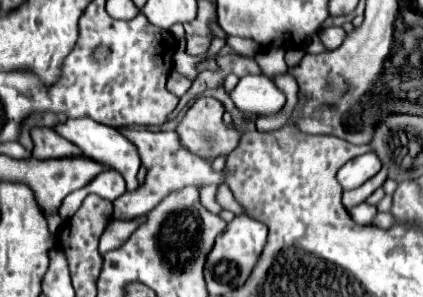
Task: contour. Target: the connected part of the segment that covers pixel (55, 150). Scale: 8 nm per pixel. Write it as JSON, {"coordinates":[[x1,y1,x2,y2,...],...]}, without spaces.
{"coordinates":[[34,128,32,130,34,140,34,152,32,156,38,160,50,160,50,158,72,158,80,156,80,148,62,138,52,128]]}

